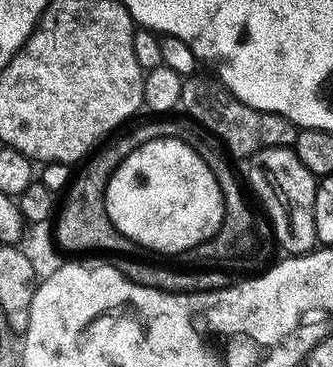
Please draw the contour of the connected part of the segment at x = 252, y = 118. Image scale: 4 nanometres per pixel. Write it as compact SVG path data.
M192 75L183 82L179 100L182 112L200 130L210 134L232 158L254 157L255 152L259 149L289 149L294 146L300 128L294 125L288 117L249 107L244 101L237 99L237 95L229 92L223 86L222 81L214 76L199 76Z

